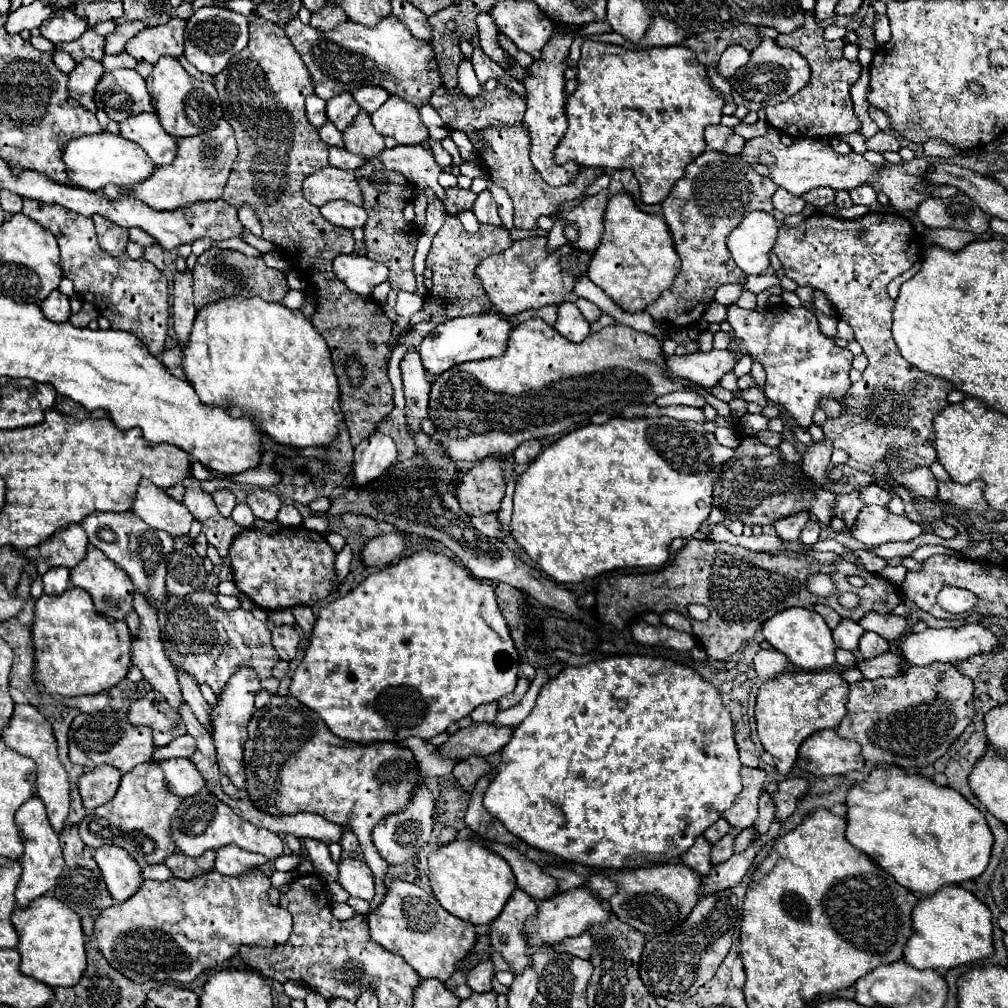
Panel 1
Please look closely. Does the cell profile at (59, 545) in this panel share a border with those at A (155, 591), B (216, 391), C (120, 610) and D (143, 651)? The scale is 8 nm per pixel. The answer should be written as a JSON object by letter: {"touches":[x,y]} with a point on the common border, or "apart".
{"A":{"touches":[85,533]},"B":"apart","C":{"touches":[83,559]},"D":"apart"}

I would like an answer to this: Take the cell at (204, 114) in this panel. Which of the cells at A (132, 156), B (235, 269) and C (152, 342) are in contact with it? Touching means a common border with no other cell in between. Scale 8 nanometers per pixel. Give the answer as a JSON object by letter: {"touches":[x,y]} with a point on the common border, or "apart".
{"A":"apart","B":"apart","C":"apart"}

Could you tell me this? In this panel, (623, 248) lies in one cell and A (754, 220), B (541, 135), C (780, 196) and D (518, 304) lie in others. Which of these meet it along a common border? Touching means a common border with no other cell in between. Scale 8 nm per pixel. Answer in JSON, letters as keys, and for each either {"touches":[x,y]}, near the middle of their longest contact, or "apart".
{"A":"apart","B":"apart","C":"apart","D":{"touches":[589,263]}}

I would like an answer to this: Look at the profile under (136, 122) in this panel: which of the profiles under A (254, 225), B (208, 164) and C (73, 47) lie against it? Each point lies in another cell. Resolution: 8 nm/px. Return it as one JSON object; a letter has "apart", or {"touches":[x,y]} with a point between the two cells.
{"A":"apart","B":{"touches":[173,159]},"C":"apart"}

